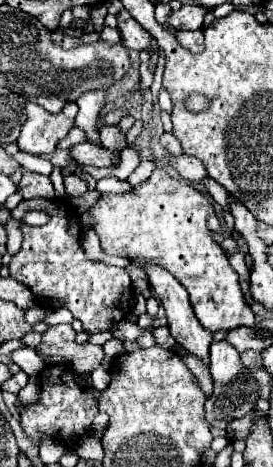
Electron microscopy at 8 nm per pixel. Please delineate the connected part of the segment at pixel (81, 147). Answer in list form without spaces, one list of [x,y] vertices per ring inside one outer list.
[[[91,142],[75,144],[73,148],[69,148],[69,154],[77,164],[87,164],[87,166],[111,166],[119,162],[119,158],[113,156],[113,152],[109,152],[107,148],[99,148]]]

